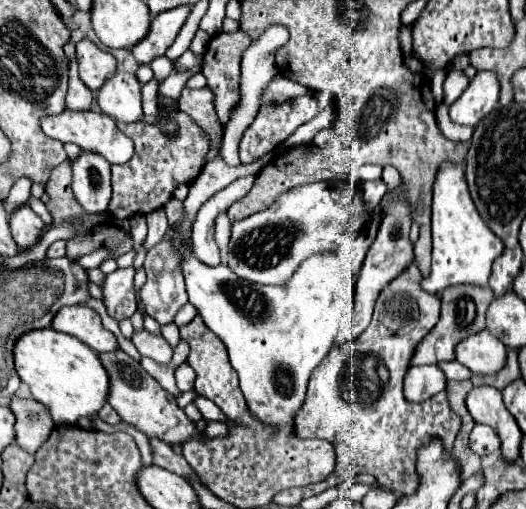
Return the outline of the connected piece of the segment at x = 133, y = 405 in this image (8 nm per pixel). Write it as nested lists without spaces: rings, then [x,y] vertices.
[[[119,348],[119,350],[113,350],[111,354],[97,354],[97,356],[109,374],[111,386],[109,386],[107,402],[119,412],[123,422],[129,422],[129,424],[137,426],[141,432],[145,432],[147,436],[157,436],[171,446],[183,444],[187,438],[199,434],[195,428],[195,422],[191,422],[185,416],[185,412],[177,406],[175,398],[171,404],[167,390],[163,390],[155,378],[151,378],[147,372],[143,372],[141,364],[137,360],[133,360],[127,352],[123,352]]]

